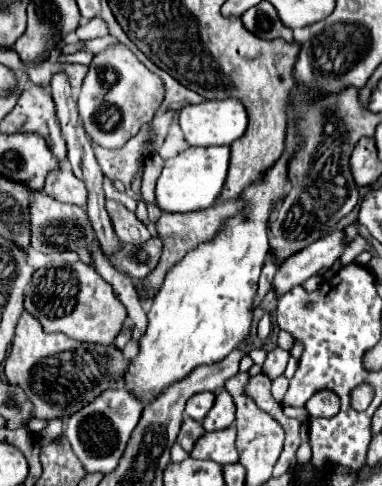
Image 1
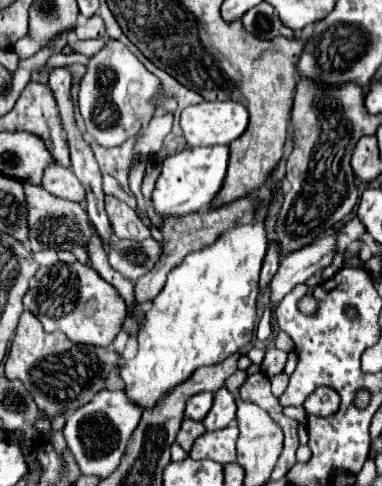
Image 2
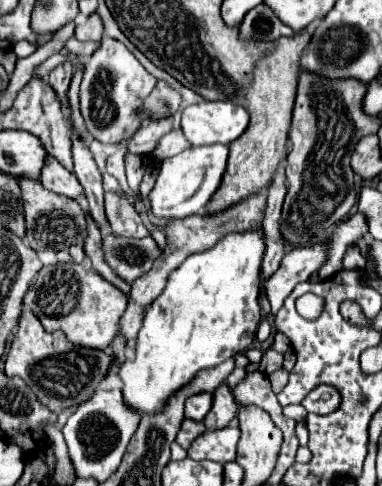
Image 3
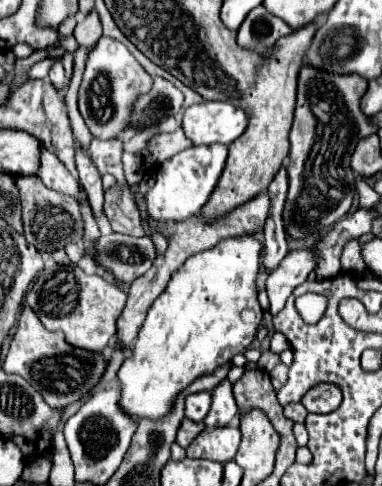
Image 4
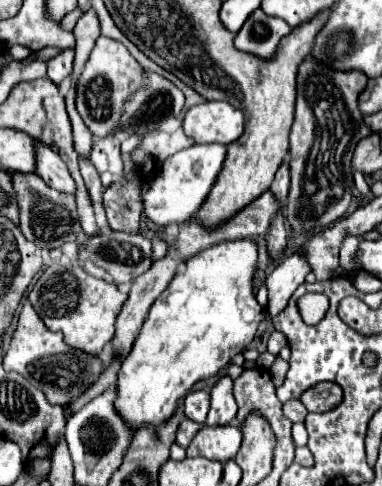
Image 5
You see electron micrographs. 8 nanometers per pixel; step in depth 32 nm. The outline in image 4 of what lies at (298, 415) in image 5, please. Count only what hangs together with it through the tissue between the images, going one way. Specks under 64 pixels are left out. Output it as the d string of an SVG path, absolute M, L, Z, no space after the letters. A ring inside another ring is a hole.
M298 402L298 404L286 404L284 406L284 416L286 418L290 418L290 420L294 420L294 422L304 422L306 420L306 408Z

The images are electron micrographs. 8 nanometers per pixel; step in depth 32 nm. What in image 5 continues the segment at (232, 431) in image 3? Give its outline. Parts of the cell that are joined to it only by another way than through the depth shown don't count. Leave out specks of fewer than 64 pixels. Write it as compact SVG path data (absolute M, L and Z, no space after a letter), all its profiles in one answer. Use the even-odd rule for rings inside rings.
M204 426L190 446L186 448L188 456L202 456L208 460L226 462L232 460L242 444L242 432L238 426Z

